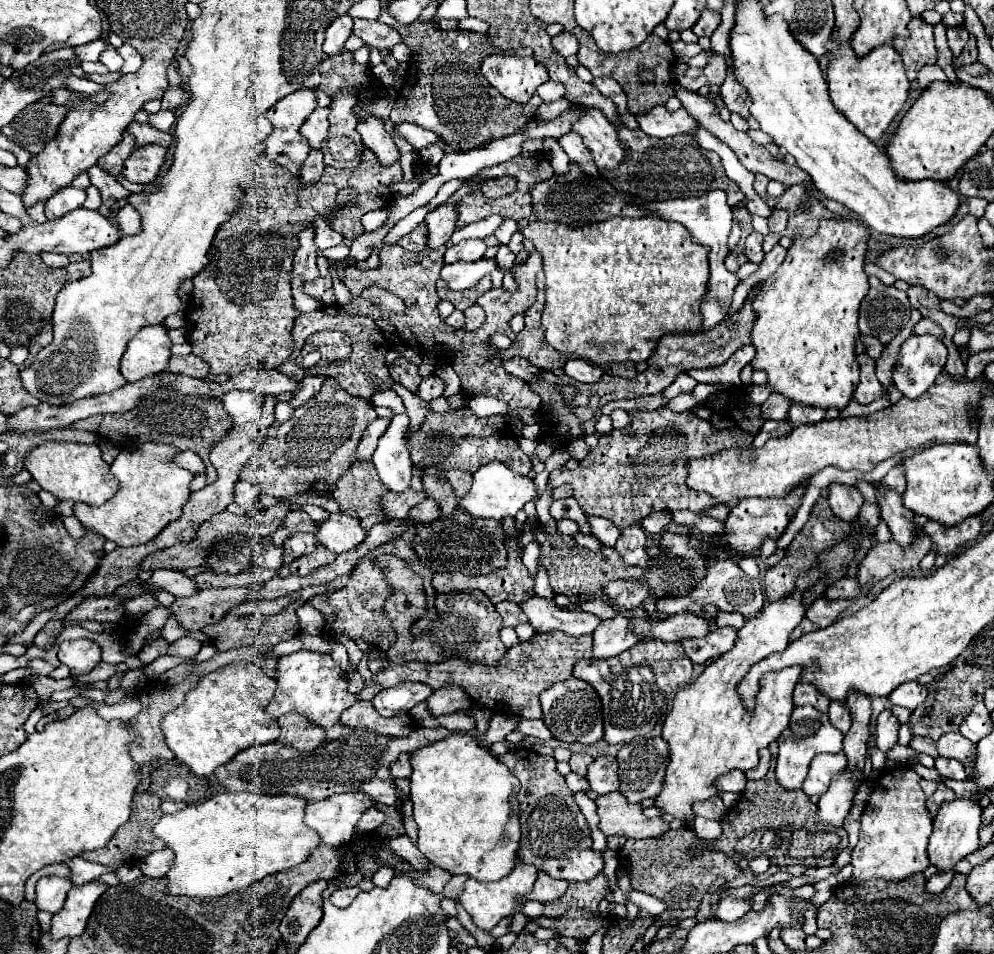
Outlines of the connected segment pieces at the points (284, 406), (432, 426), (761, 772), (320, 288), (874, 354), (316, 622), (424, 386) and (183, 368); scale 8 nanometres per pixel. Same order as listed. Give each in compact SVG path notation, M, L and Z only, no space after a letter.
M277 403L275 407L275 417L279 423L285 423L289 417L293 417L293 405L291 403Z
M463 407L453 413L429 413L423 427L415 433L409 431L409 451L413 463L423 469L429 465L437 465L443 471L461 469L461 471L477 471L477 467L499 459L509 469L527 475L531 471L529 457L521 451L515 435L511 433L509 421L501 415L495 417L477 417L469 407Z
M762 749L759 751L759 763L757 767L749 769L745 773L747 779L762 779L768 773L771 765L771 751L769 749Z
M319 277L313 283L305 283L303 285L303 291L309 293L311 297L315 297L315 299L321 299L323 291L329 289L329 287L331 287L331 277Z
M861 337L861 341L865 343L865 351L867 351L867 355L871 357L871 359L879 359L881 357L881 353L883 353L883 345L881 345L881 341L879 339L873 339L873 337Z
M305 603L297 609L297 617L299 617L301 631L307 635L319 635L321 627L325 625L325 617L315 607L311 607L309 603Z
M429 375L427 379L423 379L417 397L421 397L423 401L431 401L431 399L441 397L443 391L445 391L445 383L437 375Z
M193 353L187 355L187 357L171 357L167 371L181 373L181 375L187 375L187 377L197 377L197 379L209 377L209 365Z

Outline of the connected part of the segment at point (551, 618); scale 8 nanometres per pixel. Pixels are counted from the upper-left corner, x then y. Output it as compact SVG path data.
M537 595L523 601L519 607L529 617L529 623L537 633L559 629L569 635L581 637L581 635L591 635L595 627L601 623L601 619L591 613L559 609L553 603L553 599L545 599Z

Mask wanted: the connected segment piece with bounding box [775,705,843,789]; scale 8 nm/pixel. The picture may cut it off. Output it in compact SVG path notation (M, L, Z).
M805 705L805 707L795 707L789 727L781 733L777 743L779 743L779 757L777 757L777 767L775 767L777 781L785 789L799 789L803 785L803 779L807 777L809 763L817 753L841 753L843 751L843 733L831 725L825 713L817 711L815 707Z

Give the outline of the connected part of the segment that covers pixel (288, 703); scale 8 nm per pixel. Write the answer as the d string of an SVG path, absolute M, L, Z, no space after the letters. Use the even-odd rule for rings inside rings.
M301 649L297 653L291 653L291 655L279 659L277 689L275 689L275 697L267 705L267 711L273 717L281 717L287 713L299 713L299 715L307 717L307 721L325 729L325 739L323 739L323 745L325 745L325 743L331 743L337 739L359 735L357 729L341 723L341 713L345 709L349 709L355 701L357 701L355 695L351 695L347 691L345 673L329 655Z

